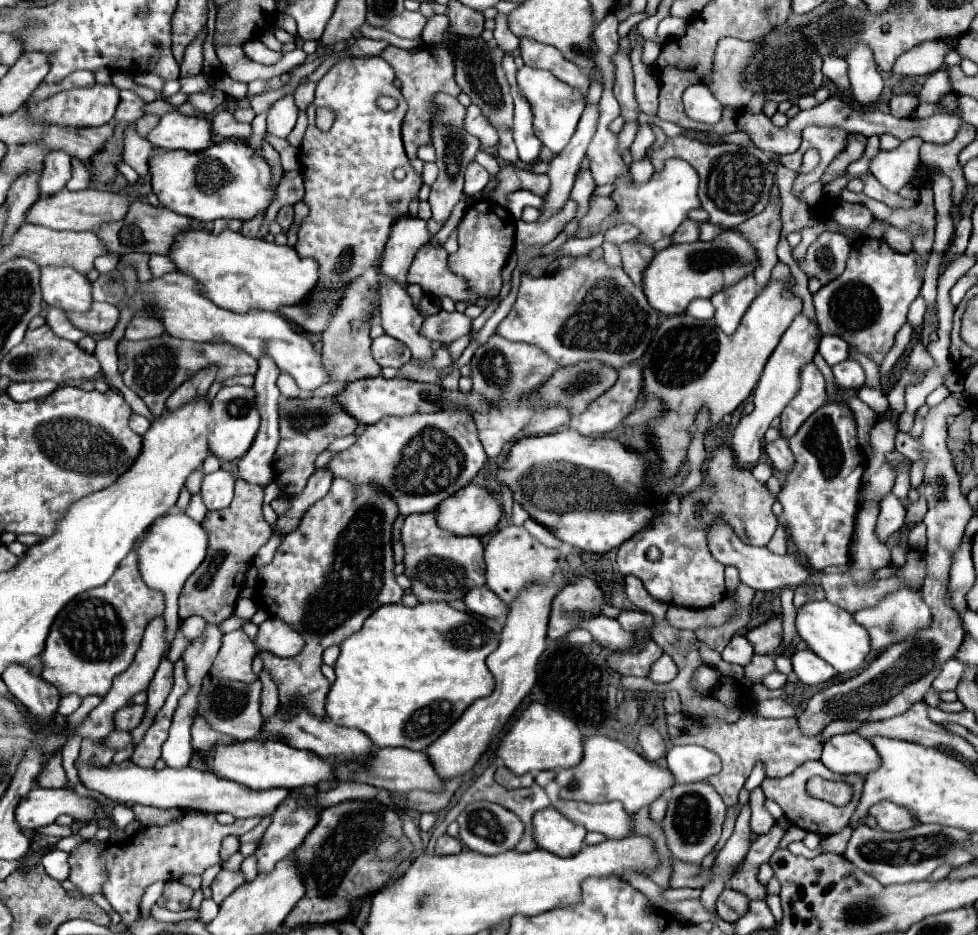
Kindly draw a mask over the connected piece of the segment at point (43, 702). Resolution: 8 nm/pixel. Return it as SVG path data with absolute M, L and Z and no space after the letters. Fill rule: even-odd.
M8 665L2 679L10 693L36 717L48 719L56 713L60 695L54 685L46 683L42 677L30 673L28 665Z

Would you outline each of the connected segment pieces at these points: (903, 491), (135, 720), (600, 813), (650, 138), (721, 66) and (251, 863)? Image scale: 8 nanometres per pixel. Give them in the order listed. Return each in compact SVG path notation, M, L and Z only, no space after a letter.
M898 473L896 485L894 485L892 493L896 493L900 499L906 499L908 497L908 491L910 491L910 479L906 477L906 473Z
M126 705L124 709L116 711L116 721L114 721L114 729L118 731L132 731L140 725L142 717L144 717L144 711L146 711L146 705Z
M558 801L554 805L568 819L582 823L588 831L604 833L608 839L622 839L634 833L634 815L624 813L620 801L588 805L576 801Z
M646 123L646 125L642 125L642 127L638 129L638 135L636 135L636 139L634 139L632 147L630 147L634 161L644 159L648 147L650 147L652 143L654 143L654 131L652 131L652 125Z
M734 37L720 39L712 63L712 77L708 89L724 107L732 107L732 109L748 107L752 93L746 91L740 85L740 81L742 81L744 65L748 65L756 49L758 49L756 41L740 41Z
M249 856L244 859L241 865L241 871L244 875L245 882L250 882L255 879L258 874L256 856Z

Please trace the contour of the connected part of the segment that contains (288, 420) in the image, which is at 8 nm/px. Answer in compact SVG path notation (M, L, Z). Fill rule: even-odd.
M308 397L308 399L282 399L278 405L280 413L280 443L274 455L276 479L282 485L282 493L294 497L300 493L314 473L316 455L322 453L334 439L352 435L360 421L346 413L346 409L334 397Z

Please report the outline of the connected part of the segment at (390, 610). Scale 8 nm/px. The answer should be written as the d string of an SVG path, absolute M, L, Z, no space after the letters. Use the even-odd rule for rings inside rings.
M402 603L384 605L384 607L376 609L376 613L372 613L372 617L368 617L368 621L364 621L360 631L356 631L352 637L348 637L340 645L340 657L334 665L336 681L334 681L334 685L332 685L332 689L328 691L328 697L326 697L326 715L332 717L332 721L340 727L360 729L380 749L384 749L384 747L408 747L408 749L414 749L414 751L424 751L466 711L468 705L472 705L476 699L488 697L488 693L492 693L494 677L488 671L484 661L496 647L498 647L498 635L494 631L490 631L486 625L478 623L476 617L472 617L470 613L462 613L462 611L452 609L448 603L418 603L416 607L406 607Z

